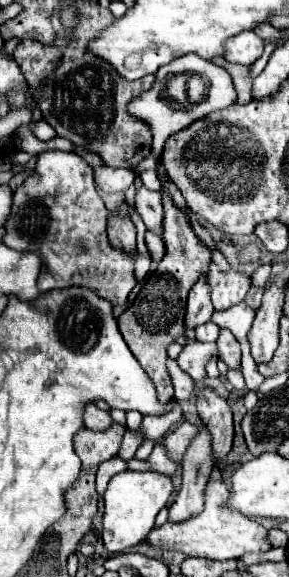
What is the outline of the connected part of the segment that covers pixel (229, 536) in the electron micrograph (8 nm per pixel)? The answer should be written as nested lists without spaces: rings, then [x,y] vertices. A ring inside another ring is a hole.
[[[208,483],[206,487],[206,505],[200,515],[194,515],[188,521],[182,523],[164,523],[158,529],[152,529],[148,535],[148,541],[156,547],[164,549],[176,549],[182,551],[188,557],[206,557],[214,561],[226,561],[226,559],[240,559],[246,553],[264,553],[270,551],[272,545],[268,541],[268,529],[264,529],[258,521],[248,519],[240,513],[222,509],[220,503],[226,503],[228,493],[226,493],[224,483]]]

